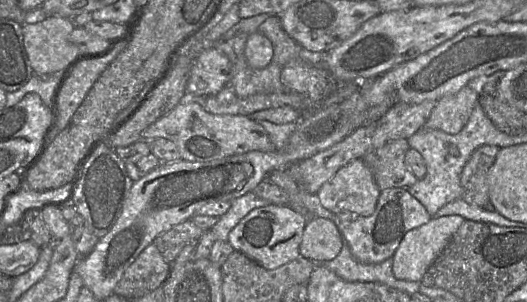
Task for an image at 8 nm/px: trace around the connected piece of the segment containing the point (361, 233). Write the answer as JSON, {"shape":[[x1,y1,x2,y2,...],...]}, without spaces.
{"shape":[[390,188,380,192,375,211,370,216,352,212,335,214,334,223,347,241,353,257,364,264,381,263,391,258,403,236,430,221,432,216,406,188]]}

